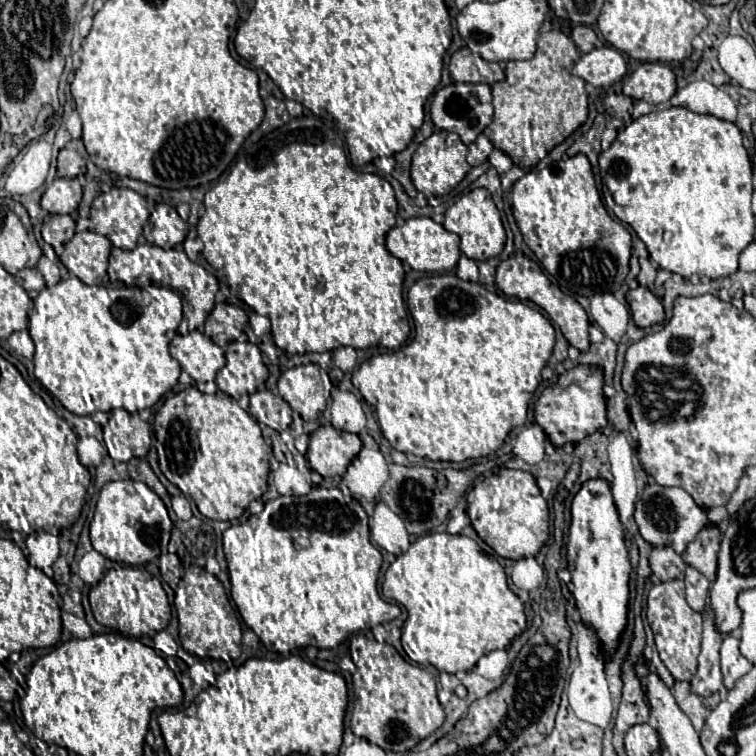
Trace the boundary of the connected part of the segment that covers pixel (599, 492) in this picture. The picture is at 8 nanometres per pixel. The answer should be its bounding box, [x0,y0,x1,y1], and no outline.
[566,480,630,652]

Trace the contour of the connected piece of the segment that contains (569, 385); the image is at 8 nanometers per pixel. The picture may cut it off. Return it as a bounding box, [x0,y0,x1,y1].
[534,364,606,448]

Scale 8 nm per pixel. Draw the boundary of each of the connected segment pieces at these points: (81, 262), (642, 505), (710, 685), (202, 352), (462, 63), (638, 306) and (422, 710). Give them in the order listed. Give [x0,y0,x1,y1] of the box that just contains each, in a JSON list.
[[60,230,112,284],[634,484,708,554],[690,606,722,696],[170,330,226,394],[448,46,482,82],[626,288,664,328],[350,634,444,752]]

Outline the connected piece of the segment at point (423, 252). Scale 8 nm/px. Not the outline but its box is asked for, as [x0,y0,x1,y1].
[386,218,460,272]

